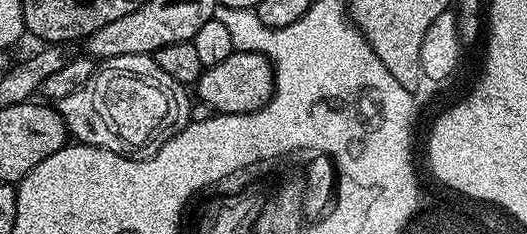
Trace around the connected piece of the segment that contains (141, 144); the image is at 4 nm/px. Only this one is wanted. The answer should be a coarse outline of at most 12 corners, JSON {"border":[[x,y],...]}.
{"border":[[152,55],[104,61],[55,107],[76,143],[137,154],[188,91]]}

